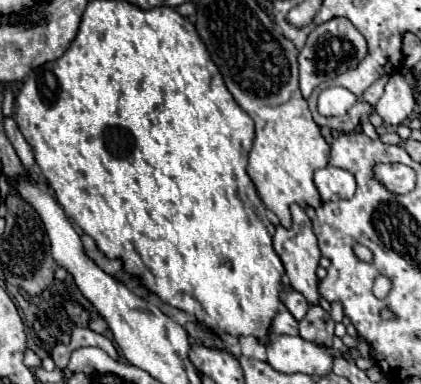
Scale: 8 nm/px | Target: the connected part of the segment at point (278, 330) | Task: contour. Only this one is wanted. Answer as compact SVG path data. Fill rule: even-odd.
M280 309L280 313L276 313L276 317L270 321L268 331L272 335L298 335L298 321L286 309Z

